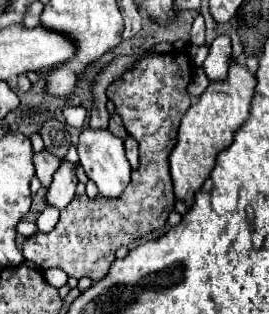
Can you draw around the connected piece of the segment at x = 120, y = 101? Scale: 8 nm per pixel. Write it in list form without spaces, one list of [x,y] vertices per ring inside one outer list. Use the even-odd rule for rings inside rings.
[[[173,50],[167,54],[145,52],[133,68],[109,84],[107,98],[113,100],[115,112],[121,116],[127,134],[137,140],[141,166],[133,172],[131,184],[117,200],[107,200],[105,196],[97,196],[95,200],[89,200],[87,196],[75,196],[71,204],[61,210],[59,224],[53,232],[39,232],[25,240],[25,260],[39,264],[41,270],[61,268],[67,272],[67,276],[89,276],[93,282],[97,282],[115,262],[117,248],[131,246],[167,224],[167,216],[175,204],[169,176],[169,154],[177,140],[179,122],[191,106],[187,86],[193,78],[193,70],[195,64],[183,50]]]

